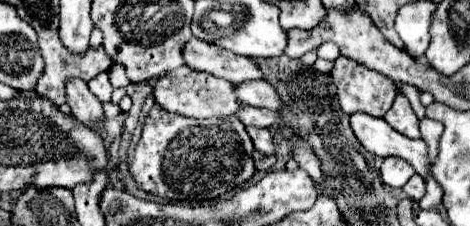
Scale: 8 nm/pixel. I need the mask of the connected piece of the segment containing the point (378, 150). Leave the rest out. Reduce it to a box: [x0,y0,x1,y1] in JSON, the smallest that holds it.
[350,113,430,179]

